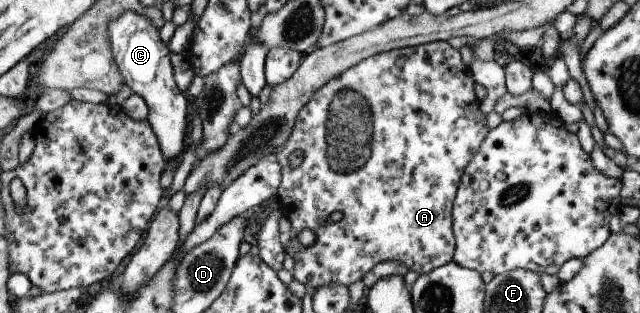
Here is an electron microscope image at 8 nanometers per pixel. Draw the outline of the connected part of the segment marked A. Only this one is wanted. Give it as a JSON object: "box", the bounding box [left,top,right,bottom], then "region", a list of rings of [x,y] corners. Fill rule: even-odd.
{"box":[275,41,488,288],"region":[[[435,41],[421,46],[395,49],[367,57],[334,79],[328,80],[311,95],[311,98],[298,112],[289,136],[275,156],[280,166],[280,183],[276,188],[275,196],[280,207],[279,211],[290,222],[290,231],[287,235],[295,237],[300,230],[311,230],[314,234],[313,243],[299,249],[299,252],[292,256],[294,262],[291,269],[293,279],[298,280],[303,286],[309,284],[311,288],[317,288],[330,282],[348,288],[356,280],[361,280],[363,274],[380,262],[399,261],[408,270],[423,275],[452,260],[454,236],[451,228],[451,209],[456,188],[468,160],[471,160],[476,148],[479,148],[488,131],[485,126],[485,115],[479,110],[479,102],[477,102],[475,93],[473,93],[475,83],[469,66],[463,65],[459,57],[459,51],[445,41]],[[294,150],[300,150],[303,158],[297,166],[292,167],[287,157]],[[331,212],[341,212],[341,219],[331,222],[331,224],[321,224]]]}

